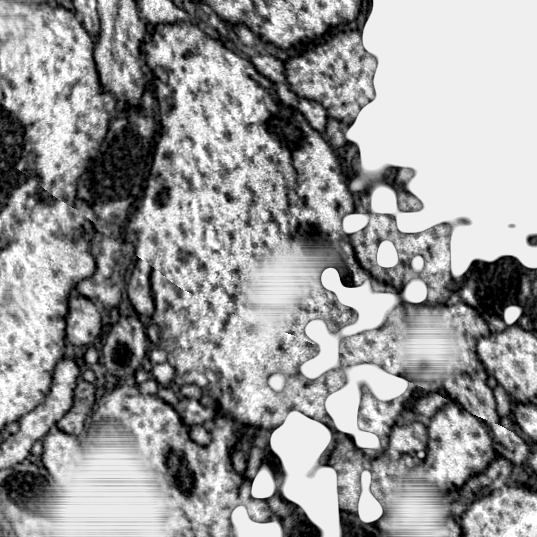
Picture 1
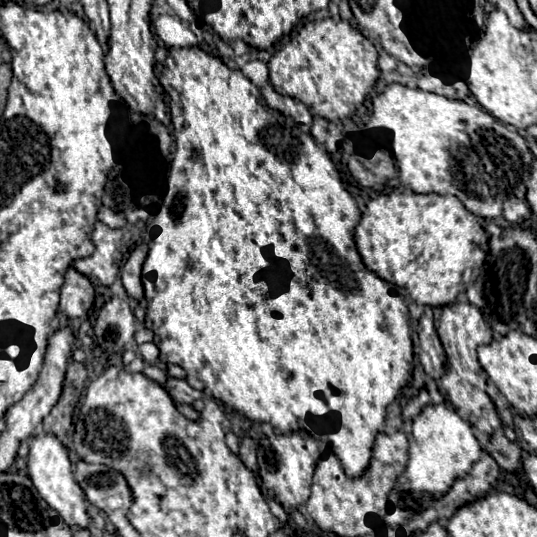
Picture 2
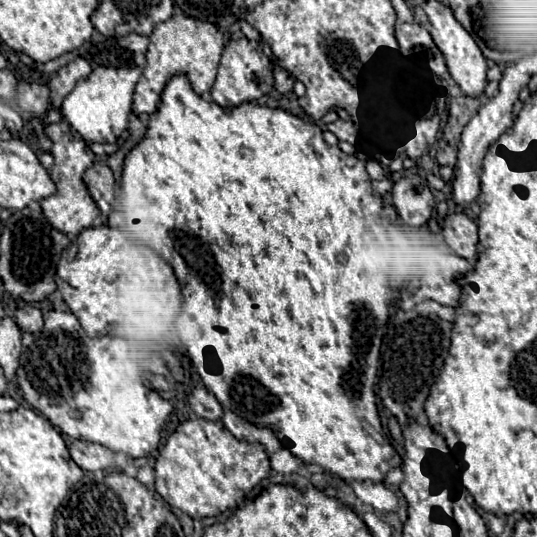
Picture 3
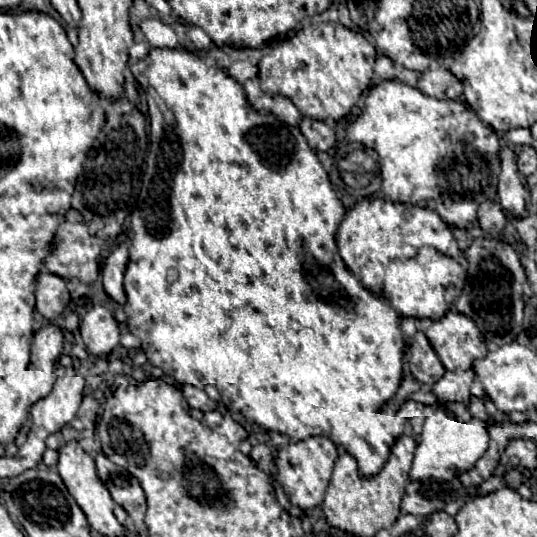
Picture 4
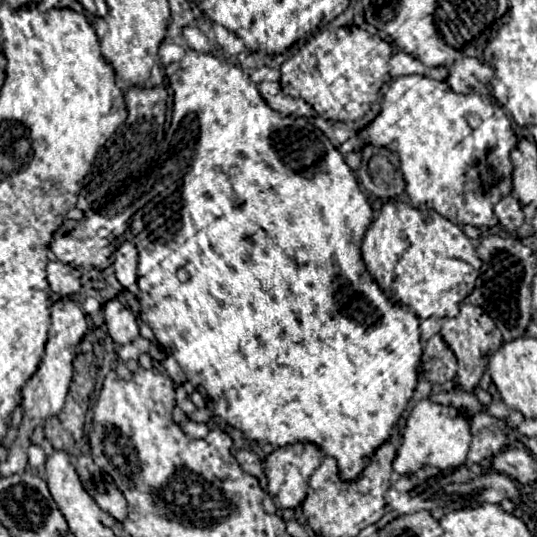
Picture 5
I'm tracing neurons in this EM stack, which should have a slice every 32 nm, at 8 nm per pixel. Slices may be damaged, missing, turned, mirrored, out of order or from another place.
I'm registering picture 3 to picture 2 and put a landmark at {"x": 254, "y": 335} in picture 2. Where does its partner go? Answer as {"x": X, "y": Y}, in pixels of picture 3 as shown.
{"x": 273, "y": 184}

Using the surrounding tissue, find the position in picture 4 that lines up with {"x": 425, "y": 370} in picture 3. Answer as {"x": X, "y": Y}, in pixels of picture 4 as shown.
{"x": 102, "y": 160}

